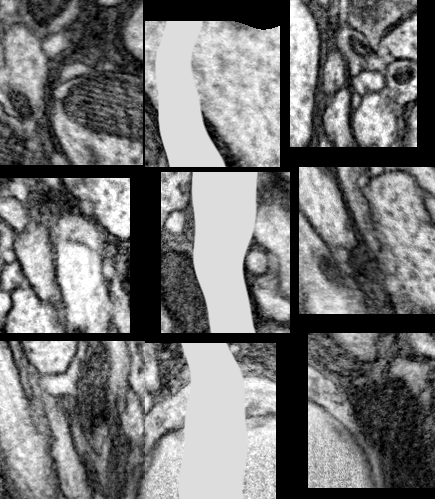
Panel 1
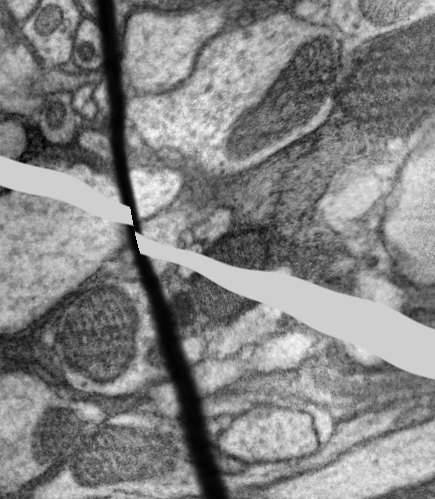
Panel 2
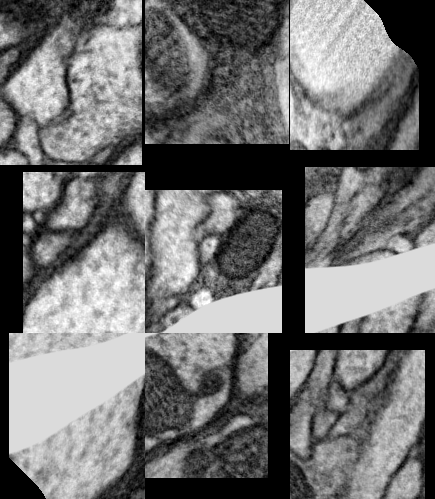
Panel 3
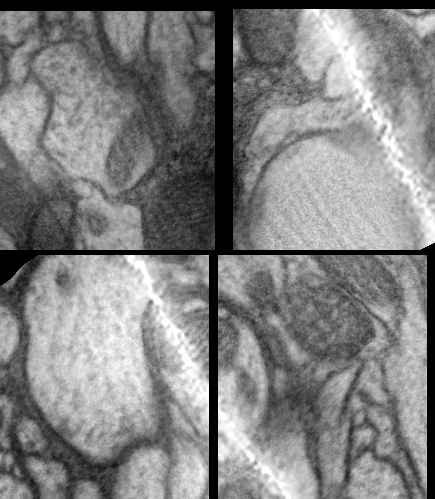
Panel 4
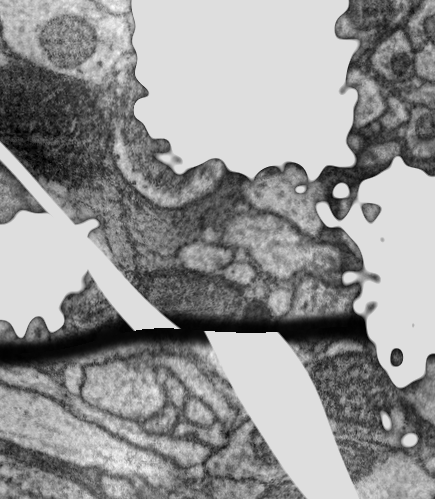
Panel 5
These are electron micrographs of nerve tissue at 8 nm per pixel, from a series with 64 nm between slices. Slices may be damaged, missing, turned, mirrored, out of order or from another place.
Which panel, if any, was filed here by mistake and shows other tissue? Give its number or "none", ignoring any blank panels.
none

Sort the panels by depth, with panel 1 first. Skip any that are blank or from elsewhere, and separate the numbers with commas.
1, 4, 3, 5, 2

